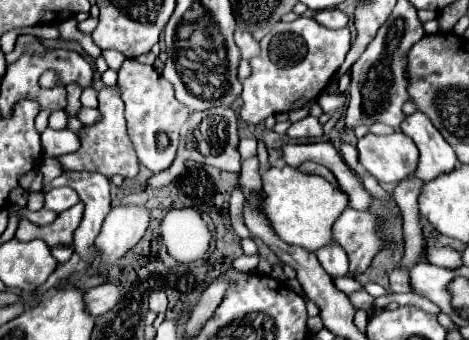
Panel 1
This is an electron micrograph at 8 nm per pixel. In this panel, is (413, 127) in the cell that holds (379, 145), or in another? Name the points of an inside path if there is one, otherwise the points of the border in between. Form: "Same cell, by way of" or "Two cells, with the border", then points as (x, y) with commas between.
Two cells, with the border (400, 131), (409, 136), (419, 151), (417, 169), (413, 172), (411, 178)

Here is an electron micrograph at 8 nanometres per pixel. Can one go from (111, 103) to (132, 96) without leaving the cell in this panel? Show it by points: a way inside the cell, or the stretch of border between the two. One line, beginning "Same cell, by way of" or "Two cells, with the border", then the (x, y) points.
Two cells, with the border (118, 84), (121, 88), (121, 98), (124, 102), (124, 117), (126, 120), (128, 135), (131, 139), (131, 142), (133, 143), (140, 165)

